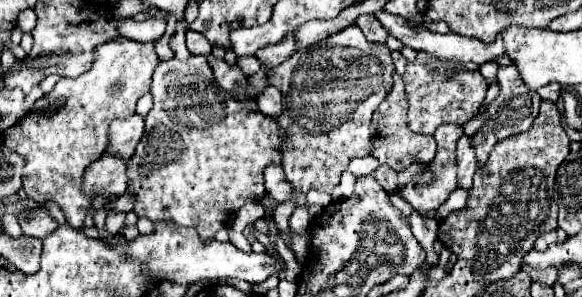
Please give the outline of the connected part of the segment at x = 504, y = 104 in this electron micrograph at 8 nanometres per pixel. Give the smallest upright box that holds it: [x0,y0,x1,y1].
[471,64,541,166]

